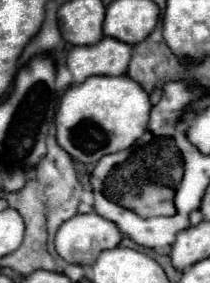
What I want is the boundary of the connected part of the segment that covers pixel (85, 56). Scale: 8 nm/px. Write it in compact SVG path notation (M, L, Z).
M104 37L98 41L98 45L90 47L74 47L68 53L68 69L74 75L74 83L86 81L86 77L92 75L124 75L130 63L130 51L132 47L112 39Z

